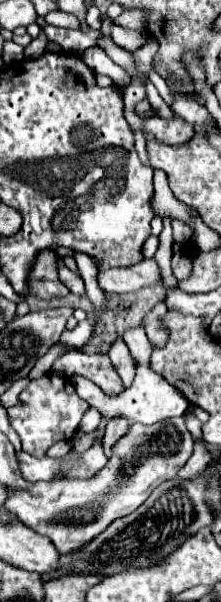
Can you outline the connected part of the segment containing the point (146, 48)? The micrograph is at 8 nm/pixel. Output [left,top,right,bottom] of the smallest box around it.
[134,34,159,79]

